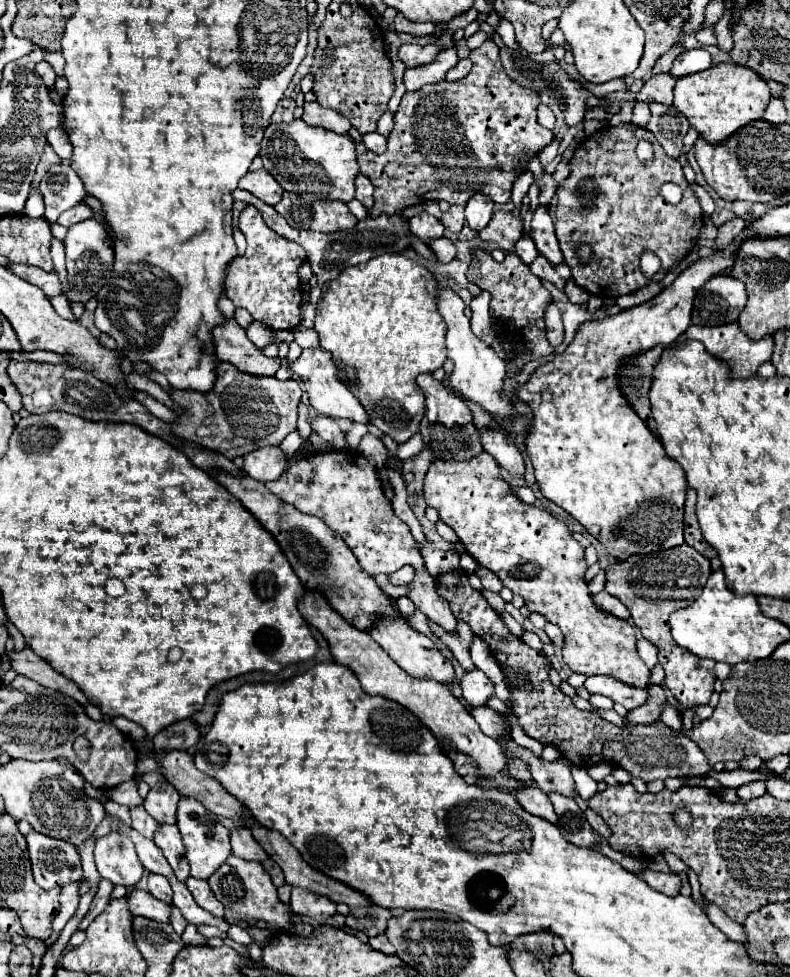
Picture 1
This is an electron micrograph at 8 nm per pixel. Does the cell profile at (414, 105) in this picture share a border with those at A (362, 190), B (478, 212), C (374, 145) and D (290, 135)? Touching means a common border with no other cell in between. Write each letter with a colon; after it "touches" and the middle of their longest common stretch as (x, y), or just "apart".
A: touches (372, 186)
B: touches (486, 194)
C: touches (380, 153)
D: touches (357, 162)

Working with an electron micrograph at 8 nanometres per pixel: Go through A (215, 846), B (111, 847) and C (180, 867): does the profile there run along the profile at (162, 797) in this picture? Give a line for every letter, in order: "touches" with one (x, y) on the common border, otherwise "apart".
A: touches (177, 810)
B: apart
C: touches (167, 824)

